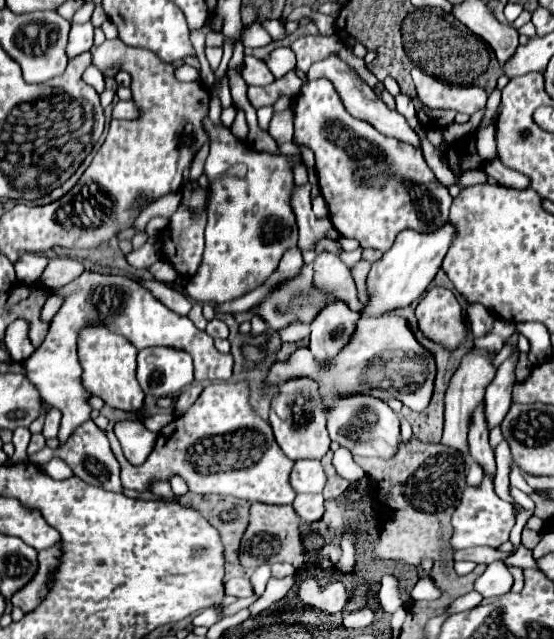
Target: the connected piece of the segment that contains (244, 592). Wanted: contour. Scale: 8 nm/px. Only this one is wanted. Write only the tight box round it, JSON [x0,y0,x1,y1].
[225,577,253,597]

